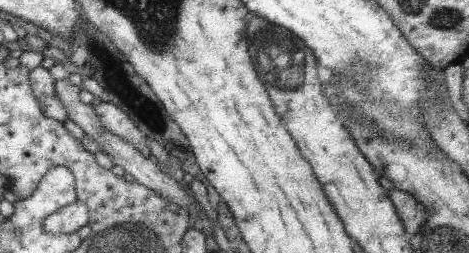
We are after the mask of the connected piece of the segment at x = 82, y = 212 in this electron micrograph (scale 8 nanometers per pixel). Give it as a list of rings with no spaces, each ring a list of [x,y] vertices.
[[[74,201],[44,218],[43,227],[51,233],[68,234],[84,227],[89,221],[87,204]]]

